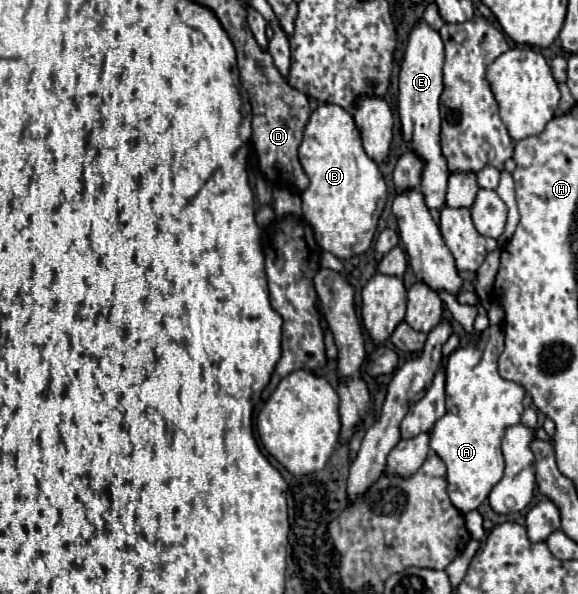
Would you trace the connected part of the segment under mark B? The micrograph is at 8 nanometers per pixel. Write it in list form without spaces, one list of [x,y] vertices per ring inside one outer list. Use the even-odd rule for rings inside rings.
[[[336,104],[318,106],[304,128],[300,164],[310,180],[302,192],[302,216],[310,222],[318,246],[340,260],[366,252],[386,206],[388,186],[376,162],[364,152],[352,114]]]

